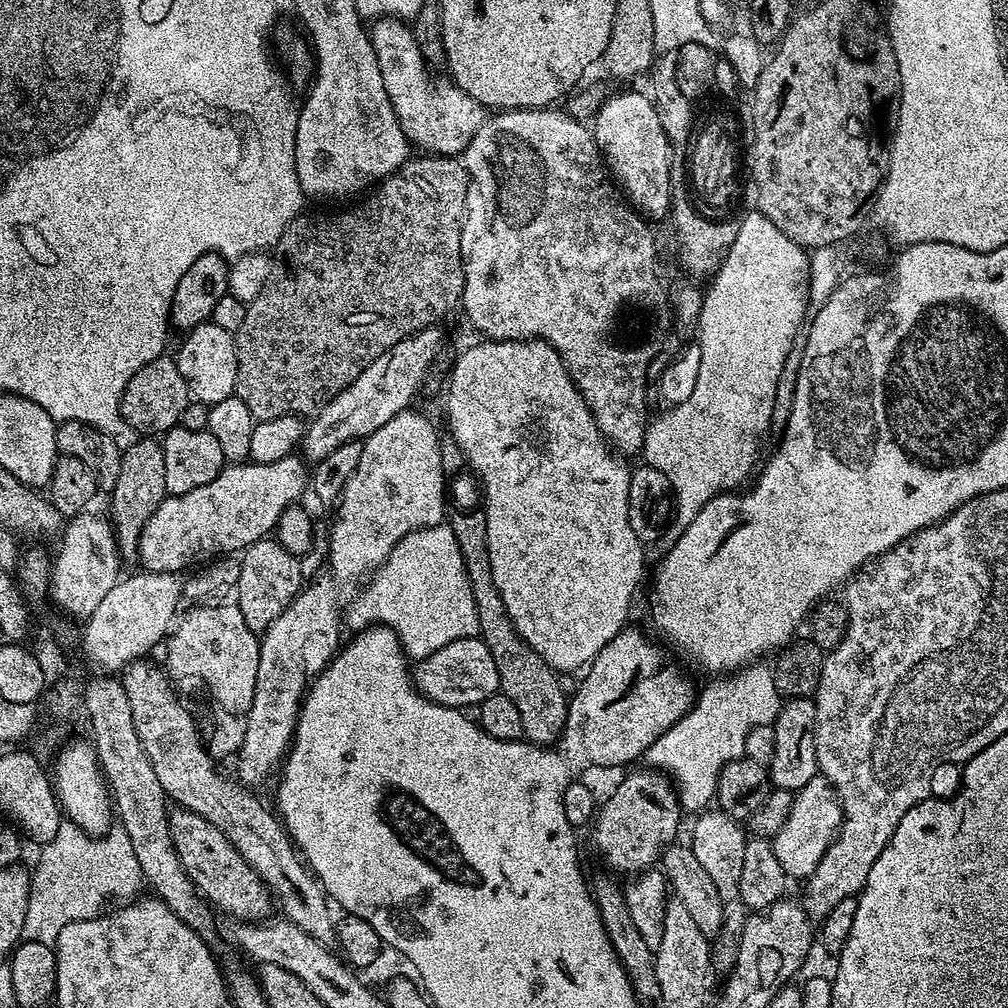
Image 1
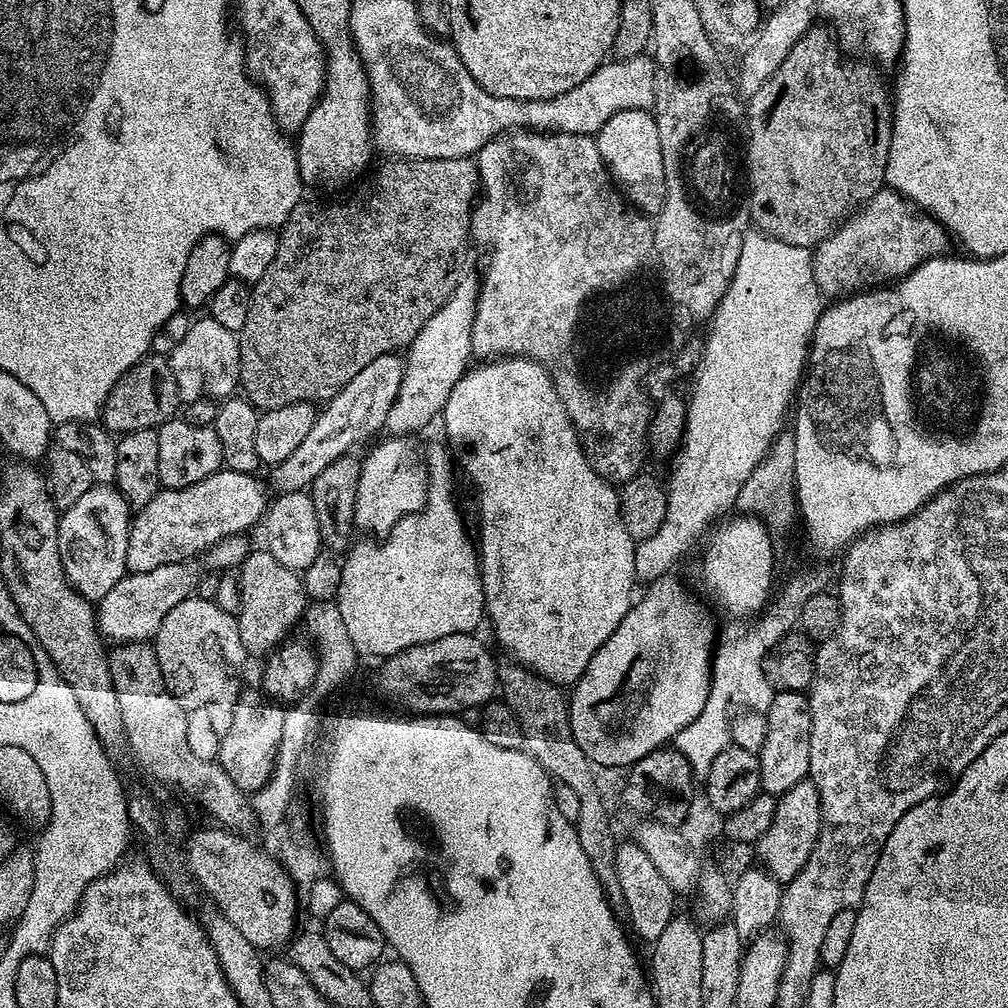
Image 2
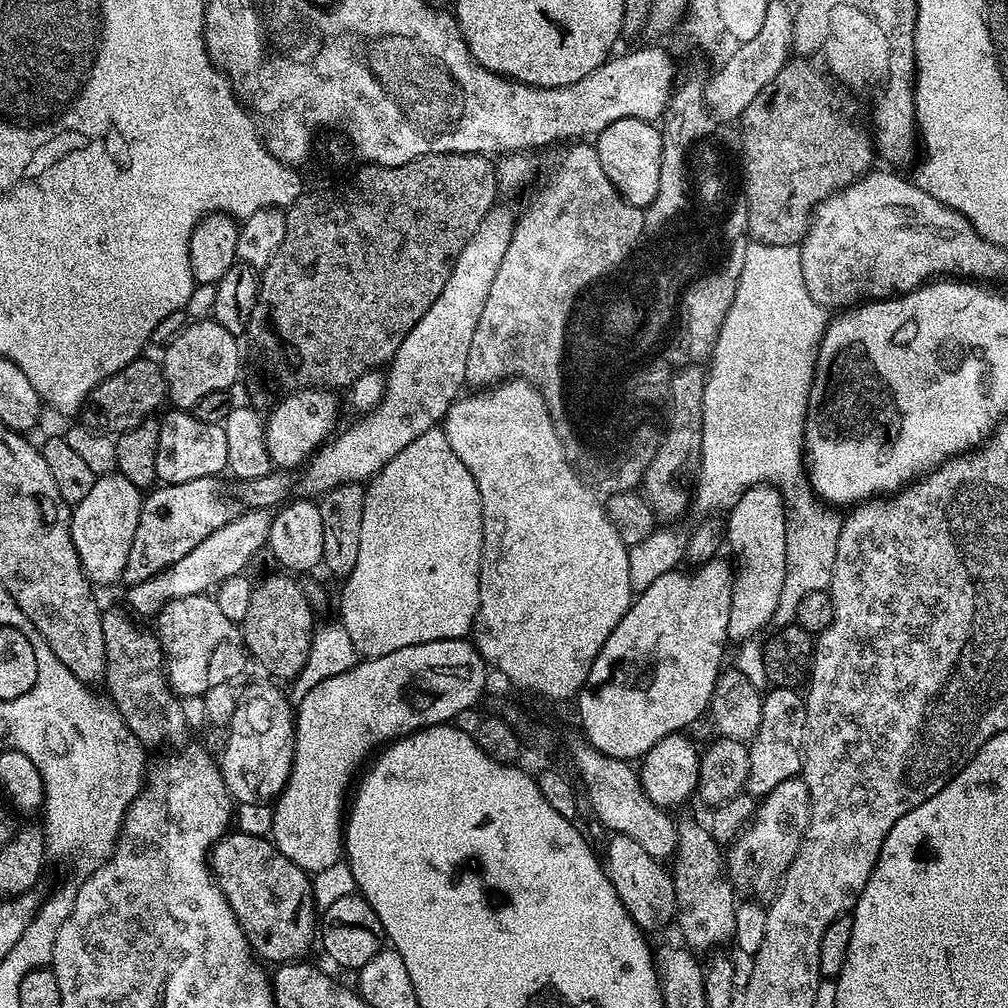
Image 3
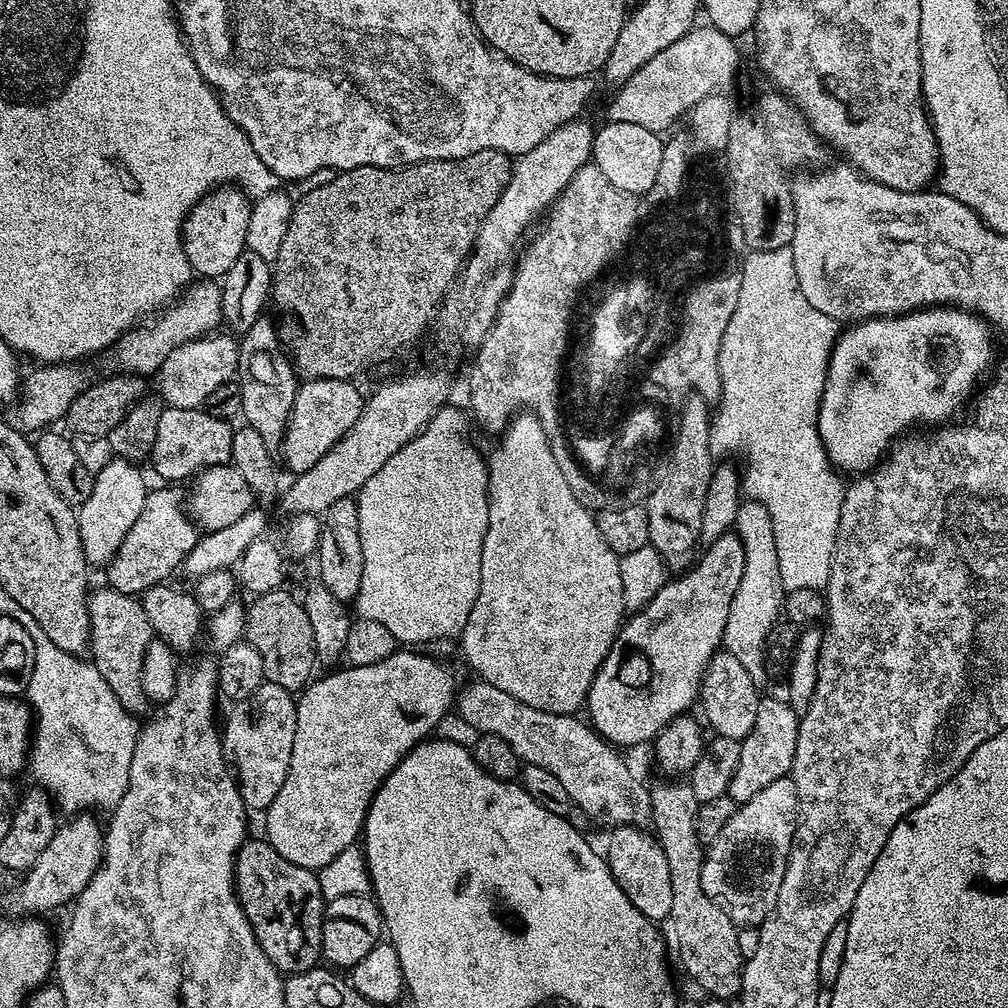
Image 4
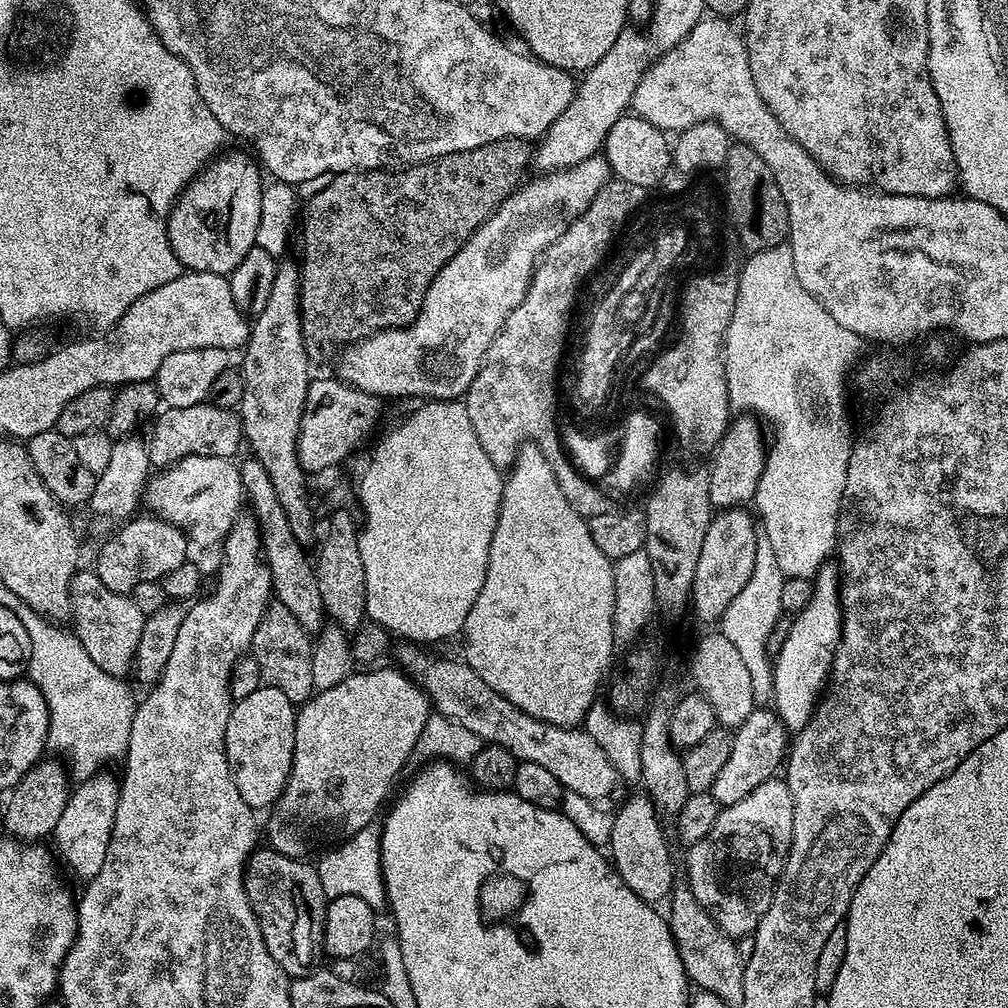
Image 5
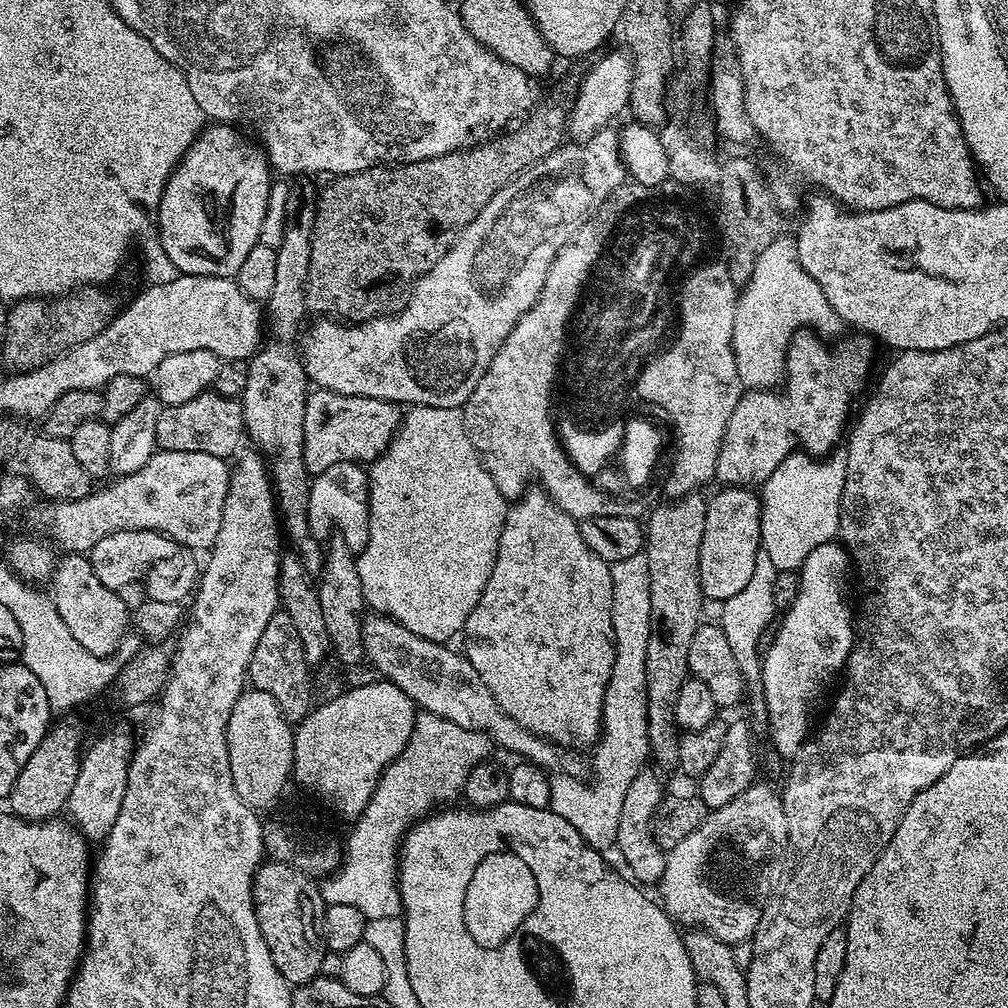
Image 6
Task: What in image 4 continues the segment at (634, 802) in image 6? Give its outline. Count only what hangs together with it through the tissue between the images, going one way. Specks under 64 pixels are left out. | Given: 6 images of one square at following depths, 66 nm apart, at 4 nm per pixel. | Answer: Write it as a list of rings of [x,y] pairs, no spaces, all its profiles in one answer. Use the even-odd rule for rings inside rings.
[[[616,826],[611,831],[606,859],[622,894],[638,906],[646,919],[667,921],[674,890],[670,886],[670,866],[666,866],[666,854],[660,849],[659,840],[651,831],[640,826]]]

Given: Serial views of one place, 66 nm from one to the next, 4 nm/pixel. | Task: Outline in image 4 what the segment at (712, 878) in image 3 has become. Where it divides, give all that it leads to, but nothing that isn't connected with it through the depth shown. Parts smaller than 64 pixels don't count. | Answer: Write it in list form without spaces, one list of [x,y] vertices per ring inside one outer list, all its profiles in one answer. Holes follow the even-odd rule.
[[[672,778],[661,781],[661,784],[651,785],[648,793],[652,806],[650,820],[653,825],[656,823],[654,835],[660,842],[660,849],[666,854],[666,866],[670,866],[670,886],[674,895],[668,920],[672,924],[673,934],[676,935],[680,964],[698,987],[708,991],[709,997],[731,1001],[740,995],[742,957],[738,950],[738,925],[708,895],[705,845],[698,831],[702,805],[694,798],[691,783],[677,782]]]

